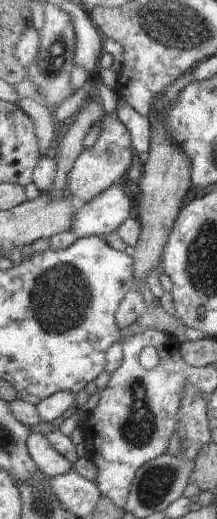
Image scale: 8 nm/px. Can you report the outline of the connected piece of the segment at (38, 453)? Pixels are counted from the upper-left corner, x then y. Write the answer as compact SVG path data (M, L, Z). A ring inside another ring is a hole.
M41 432L32 433L28 440L30 453L35 462L39 464L41 470L53 478L63 476L74 470L73 462L67 460L56 446L51 444L51 440L47 438L47 434Z

